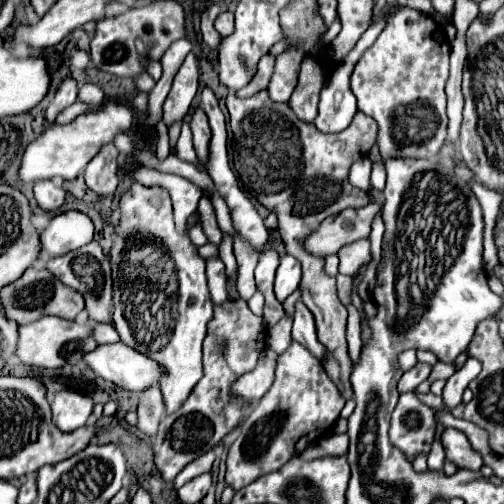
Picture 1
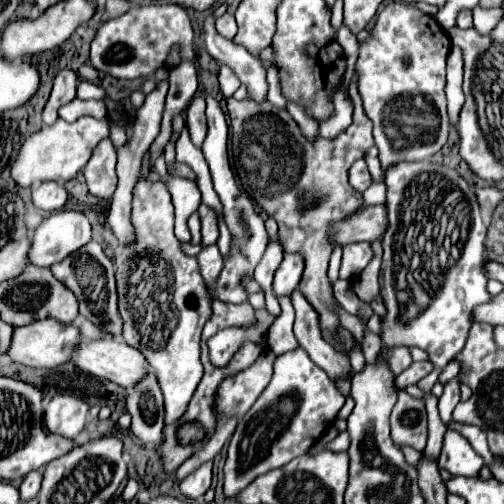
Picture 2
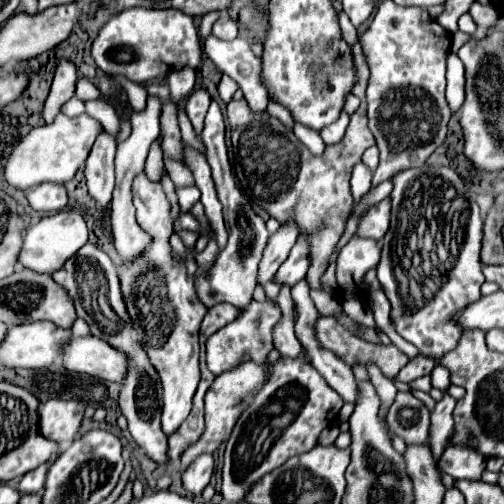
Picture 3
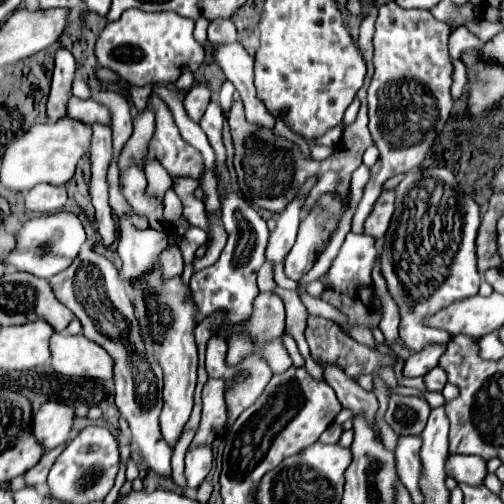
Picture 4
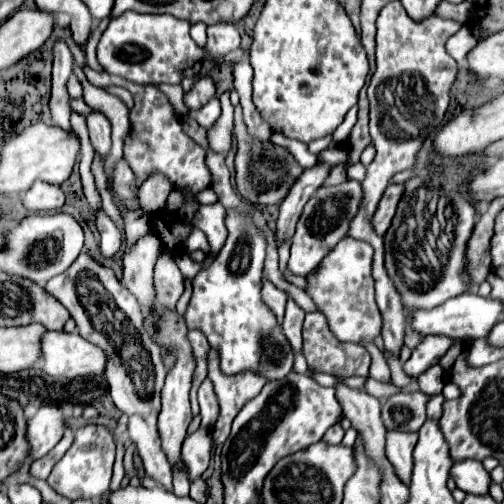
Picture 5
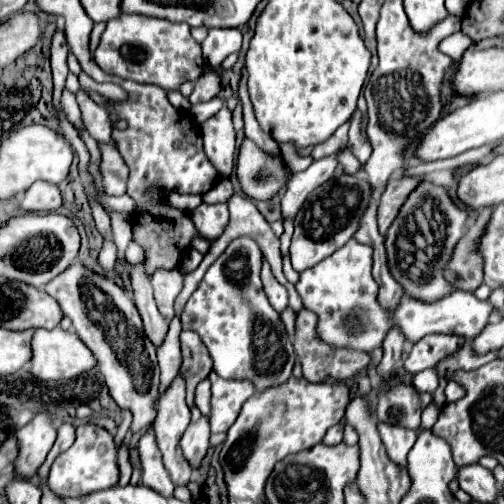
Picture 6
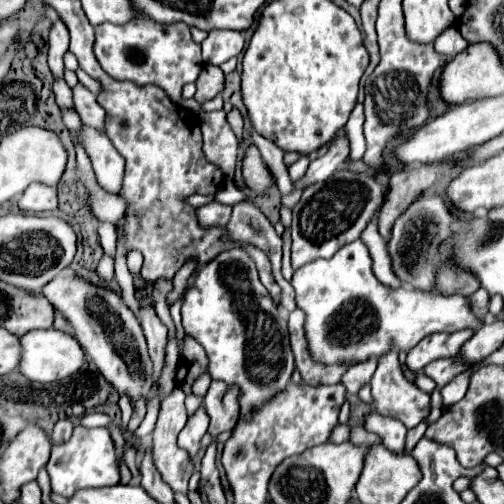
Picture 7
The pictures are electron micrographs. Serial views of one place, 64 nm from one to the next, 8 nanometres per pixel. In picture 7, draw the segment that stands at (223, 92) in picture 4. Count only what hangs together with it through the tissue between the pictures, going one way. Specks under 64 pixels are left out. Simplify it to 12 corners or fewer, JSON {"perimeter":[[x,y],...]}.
{"perimeter":[[218,110],[204,116],[206,158],[232,178],[238,138]]}

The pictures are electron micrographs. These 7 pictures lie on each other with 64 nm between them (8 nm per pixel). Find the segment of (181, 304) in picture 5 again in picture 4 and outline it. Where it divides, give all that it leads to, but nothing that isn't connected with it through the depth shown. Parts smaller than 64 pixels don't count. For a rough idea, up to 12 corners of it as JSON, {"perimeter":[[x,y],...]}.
{"perimeter":[[190,227],[184,235],[184,278],[188,287],[194,274],[194,252],[204,242],[207,234]]}

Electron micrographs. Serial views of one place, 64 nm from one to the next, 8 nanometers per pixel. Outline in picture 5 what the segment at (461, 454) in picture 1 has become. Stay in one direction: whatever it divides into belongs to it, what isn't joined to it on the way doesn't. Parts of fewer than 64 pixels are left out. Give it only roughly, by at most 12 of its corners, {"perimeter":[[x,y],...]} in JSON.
{"perimeter":[[480,460],[454,462],[450,476],[464,492],[486,494],[490,474]]}

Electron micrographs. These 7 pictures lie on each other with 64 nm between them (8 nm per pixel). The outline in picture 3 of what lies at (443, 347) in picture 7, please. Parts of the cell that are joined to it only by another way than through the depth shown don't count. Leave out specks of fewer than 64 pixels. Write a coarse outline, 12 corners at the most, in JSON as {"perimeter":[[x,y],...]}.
{"perimeter":[[418,356],[398,372],[398,382],[412,382],[430,374],[436,364]]}

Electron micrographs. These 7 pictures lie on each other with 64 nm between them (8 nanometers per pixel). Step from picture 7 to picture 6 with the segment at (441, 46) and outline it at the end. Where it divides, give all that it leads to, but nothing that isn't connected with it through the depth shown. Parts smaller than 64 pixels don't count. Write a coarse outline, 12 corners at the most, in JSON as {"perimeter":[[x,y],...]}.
{"perimeter":[[456,32],[452,38],[440,42],[440,50],[454,62],[460,62],[462,54],[474,42]]}

